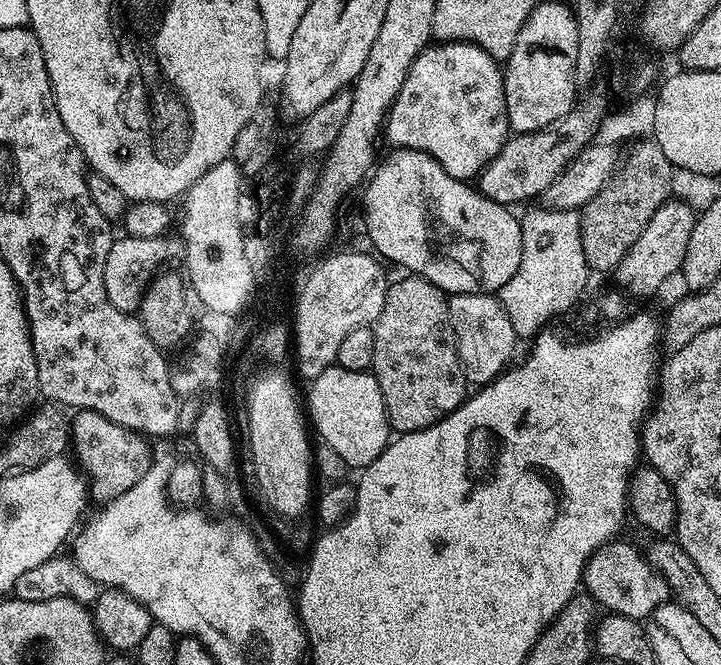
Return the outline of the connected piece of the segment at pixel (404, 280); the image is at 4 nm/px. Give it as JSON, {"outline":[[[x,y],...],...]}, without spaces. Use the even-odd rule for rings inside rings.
{"outline":[[[401,275],[401,280],[393,279],[388,285],[388,293],[372,328],[374,334],[374,362],[371,373],[376,377],[382,390],[384,409],[388,415],[388,427],[393,433],[417,432],[436,424],[444,416],[449,416],[466,399],[464,371],[456,349],[456,335],[448,313],[448,296],[434,282],[421,276]]]}

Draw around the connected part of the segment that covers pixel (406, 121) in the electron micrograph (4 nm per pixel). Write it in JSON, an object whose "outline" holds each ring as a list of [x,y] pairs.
{"outline":[[[444,42],[435,52],[432,46],[424,49],[410,66],[406,82],[388,111],[386,140],[396,148],[413,148],[430,154],[444,167],[446,174],[456,180],[472,182],[484,171],[484,167],[502,150],[510,135],[508,111],[504,97],[504,73],[501,65],[476,44]]]}

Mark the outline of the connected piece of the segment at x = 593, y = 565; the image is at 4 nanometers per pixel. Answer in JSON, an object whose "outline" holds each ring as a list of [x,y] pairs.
{"outline":[[[613,538],[593,552],[584,567],[582,584],[586,589],[587,595],[591,596],[599,607],[601,604],[604,610],[607,610],[609,613],[617,612],[626,618],[634,618],[635,620],[644,622],[647,621],[648,617],[651,616],[659,604],[669,603],[669,586],[664,577],[649,563],[647,555],[643,551],[640,550],[639,552],[634,545],[627,544],[626,541],[620,539]]]}

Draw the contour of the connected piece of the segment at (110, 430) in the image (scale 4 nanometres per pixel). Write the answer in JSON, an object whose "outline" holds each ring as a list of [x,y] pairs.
{"outline":[[[80,410],[70,420],[70,448],[72,452],[76,451],[75,463],[78,465],[79,471],[86,477],[86,488],[91,499],[93,496],[96,500],[102,500],[101,502],[117,500],[142,478],[142,474],[146,474],[146,470],[154,459],[154,452],[148,449],[147,443],[149,444],[149,441],[141,433],[118,426],[114,422],[110,422],[110,418],[97,412]]]}

